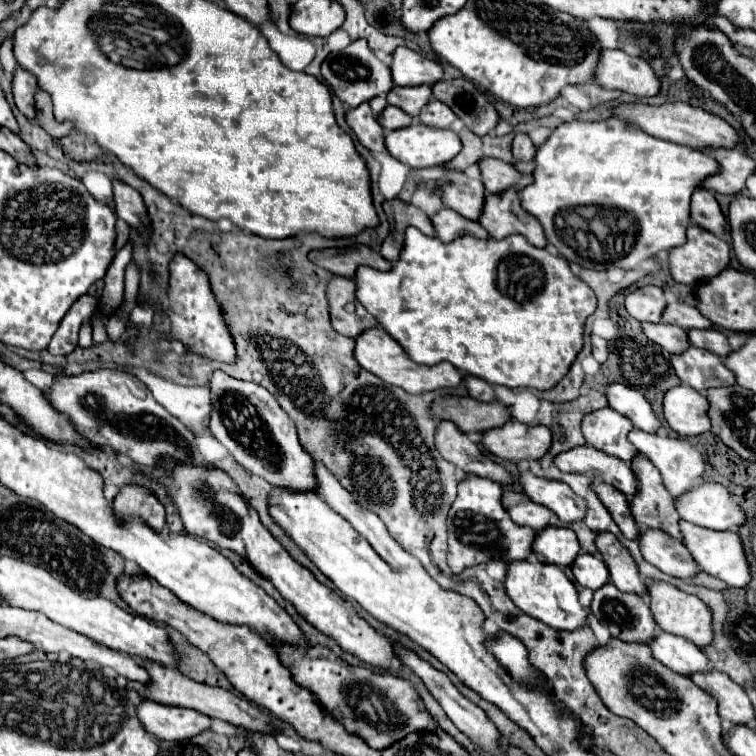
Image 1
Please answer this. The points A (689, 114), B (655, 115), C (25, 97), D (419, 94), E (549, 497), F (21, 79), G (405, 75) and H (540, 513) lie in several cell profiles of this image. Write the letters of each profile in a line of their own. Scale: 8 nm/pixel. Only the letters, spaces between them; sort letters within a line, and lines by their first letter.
A B
C F
D
E
G
H

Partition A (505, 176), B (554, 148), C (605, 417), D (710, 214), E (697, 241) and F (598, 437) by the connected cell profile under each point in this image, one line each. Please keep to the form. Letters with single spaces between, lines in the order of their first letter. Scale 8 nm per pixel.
A
B
C F
D
E

